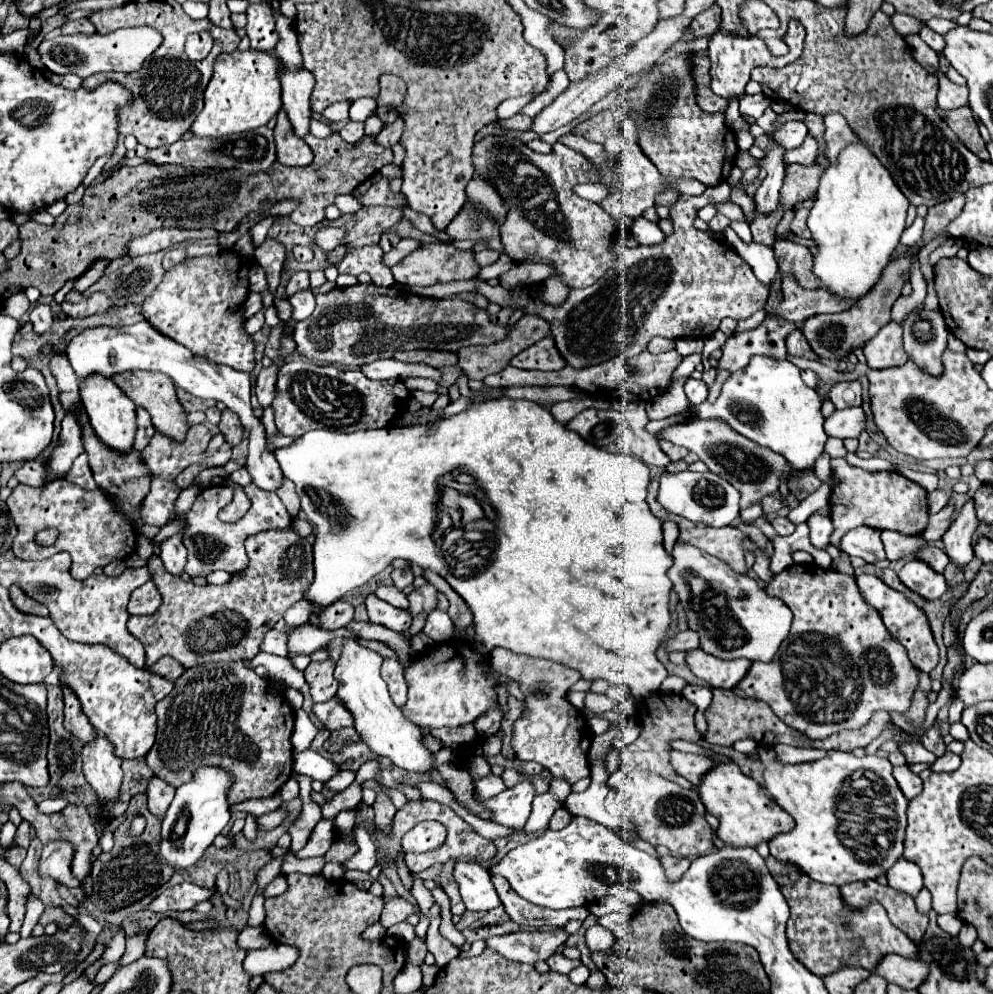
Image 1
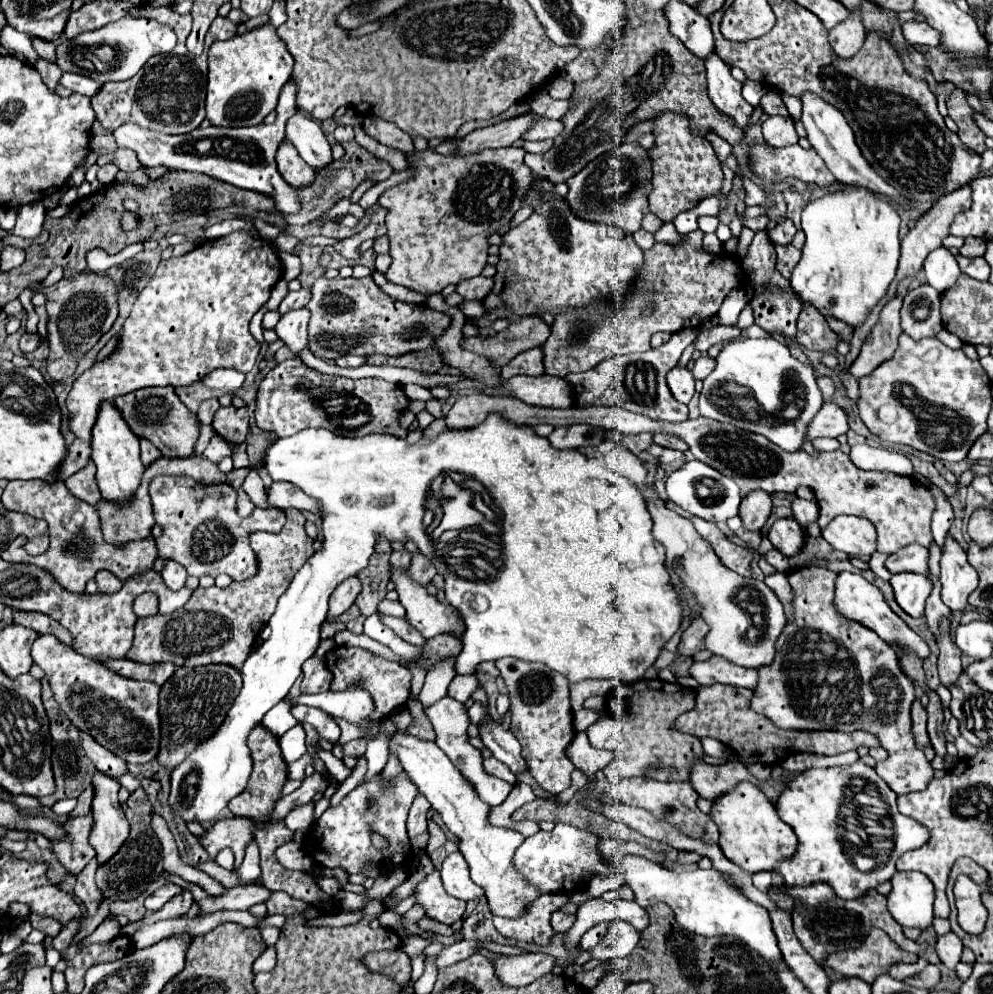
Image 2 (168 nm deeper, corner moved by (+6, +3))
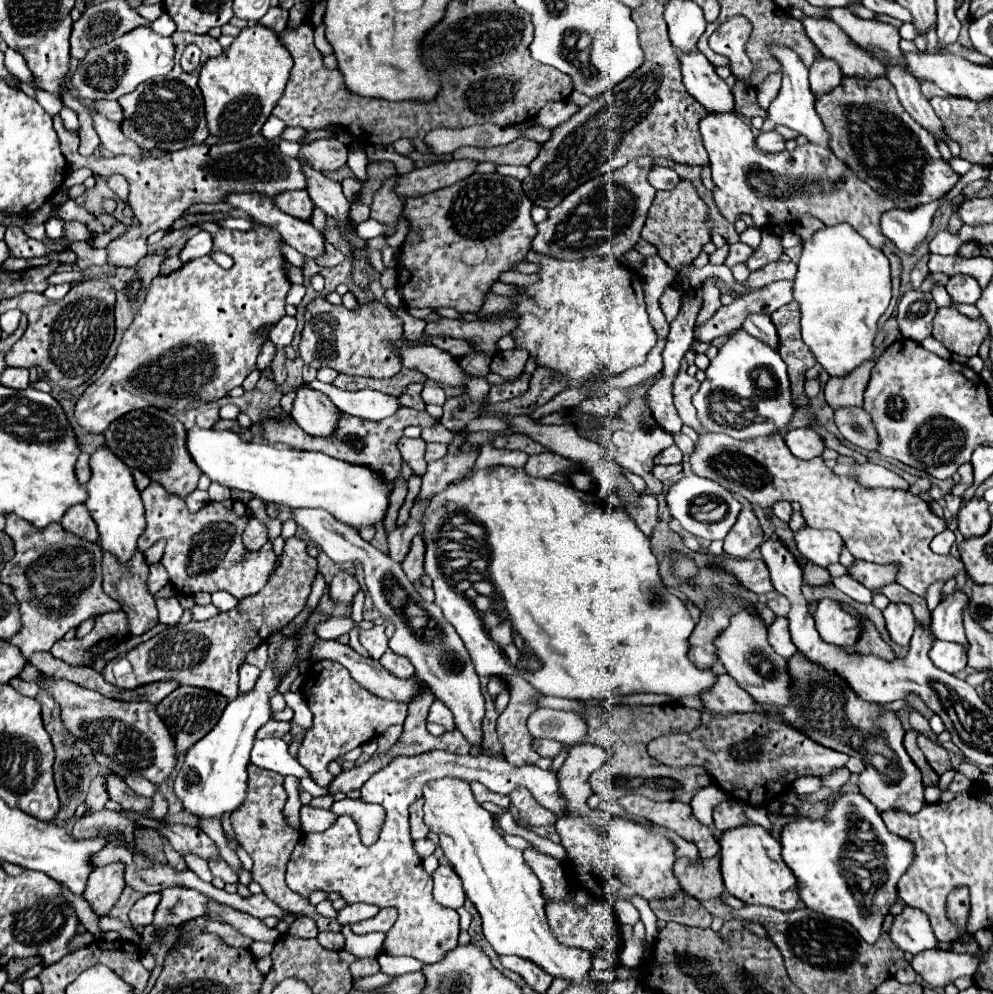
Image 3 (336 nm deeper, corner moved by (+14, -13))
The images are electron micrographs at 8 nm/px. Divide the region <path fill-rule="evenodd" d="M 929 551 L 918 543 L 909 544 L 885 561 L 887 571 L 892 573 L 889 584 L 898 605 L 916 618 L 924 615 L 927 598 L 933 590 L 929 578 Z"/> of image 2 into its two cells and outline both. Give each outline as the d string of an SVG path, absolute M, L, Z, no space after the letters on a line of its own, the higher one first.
M912 543L894 554L889 554L885 567L892 575L901 574L901 572L929 575L929 556L928 548Z
M901 572L890 577L893 593L898 605L907 614L916 618L924 615L927 598L933 590L933 582L926 574Z

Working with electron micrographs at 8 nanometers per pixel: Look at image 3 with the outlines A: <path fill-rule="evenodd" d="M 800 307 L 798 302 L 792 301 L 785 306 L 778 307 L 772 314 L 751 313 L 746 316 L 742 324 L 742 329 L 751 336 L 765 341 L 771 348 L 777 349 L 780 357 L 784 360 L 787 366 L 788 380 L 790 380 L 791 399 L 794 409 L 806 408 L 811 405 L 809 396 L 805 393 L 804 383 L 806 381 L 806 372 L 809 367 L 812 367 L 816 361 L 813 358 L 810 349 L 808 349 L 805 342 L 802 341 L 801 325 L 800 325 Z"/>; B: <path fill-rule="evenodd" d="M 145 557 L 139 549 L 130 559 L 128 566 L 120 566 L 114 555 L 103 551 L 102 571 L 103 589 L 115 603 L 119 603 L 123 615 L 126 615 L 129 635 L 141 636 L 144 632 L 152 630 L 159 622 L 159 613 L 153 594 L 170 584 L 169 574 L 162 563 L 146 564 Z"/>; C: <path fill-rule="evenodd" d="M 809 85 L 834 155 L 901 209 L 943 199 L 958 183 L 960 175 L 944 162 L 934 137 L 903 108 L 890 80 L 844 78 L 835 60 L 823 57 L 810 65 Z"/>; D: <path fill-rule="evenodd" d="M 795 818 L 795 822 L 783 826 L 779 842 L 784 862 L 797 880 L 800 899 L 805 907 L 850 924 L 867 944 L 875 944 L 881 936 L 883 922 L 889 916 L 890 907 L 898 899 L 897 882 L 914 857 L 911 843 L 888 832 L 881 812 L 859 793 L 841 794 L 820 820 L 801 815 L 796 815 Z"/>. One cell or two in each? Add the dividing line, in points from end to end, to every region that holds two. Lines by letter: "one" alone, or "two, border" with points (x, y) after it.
A: two, border (769, 315), (776, 327), (777, 348)
B: two, border (149, 565), (147, 584), (148, 590), (152, 594)
C: two, border (844, 78), (838, 85), (826, 93), (815, 96)
D: one

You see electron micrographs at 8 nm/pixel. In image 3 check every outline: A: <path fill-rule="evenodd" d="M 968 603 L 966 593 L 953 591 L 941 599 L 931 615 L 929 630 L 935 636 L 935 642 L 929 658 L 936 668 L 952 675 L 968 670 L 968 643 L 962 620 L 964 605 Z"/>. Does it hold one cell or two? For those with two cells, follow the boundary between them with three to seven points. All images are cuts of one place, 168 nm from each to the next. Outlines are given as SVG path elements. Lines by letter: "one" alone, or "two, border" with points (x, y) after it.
A: two, border (935, 639), (961, 643), (966, 647)

